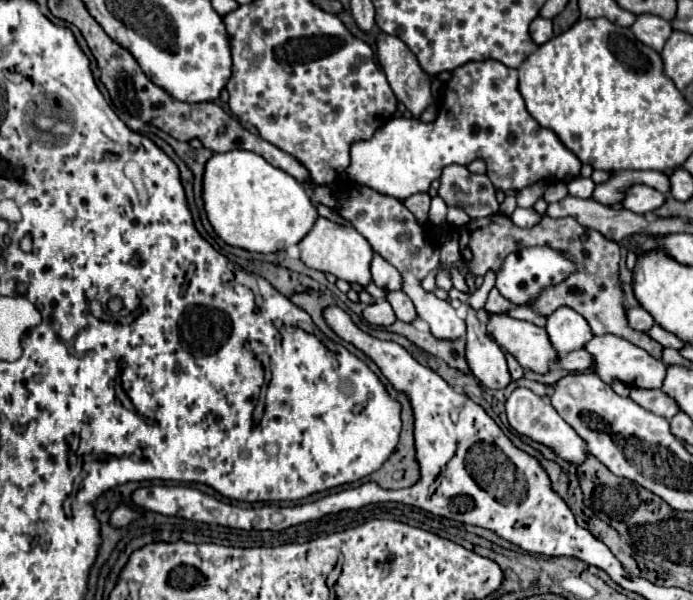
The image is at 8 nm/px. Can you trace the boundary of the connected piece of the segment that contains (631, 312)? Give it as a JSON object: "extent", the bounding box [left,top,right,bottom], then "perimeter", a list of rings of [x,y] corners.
{"extent":[627,307,655,331],"perimeter":[[[643,307],[627,309],[627,319],[629,319],[629,325],[637,331],[649,331],[655,325],[655,319]]]}

